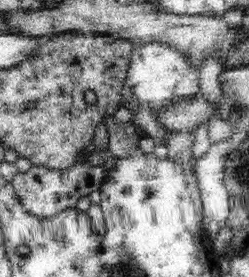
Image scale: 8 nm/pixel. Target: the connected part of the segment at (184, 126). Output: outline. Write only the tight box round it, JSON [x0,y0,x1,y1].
[158,93,219,134]

